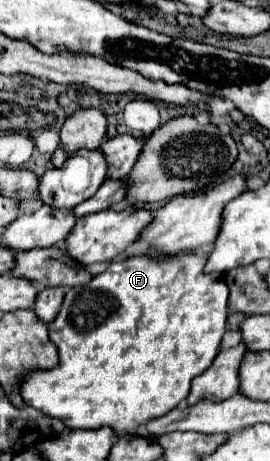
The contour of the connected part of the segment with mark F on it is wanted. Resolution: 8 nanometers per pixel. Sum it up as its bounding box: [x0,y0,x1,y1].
[20,253,228,433]

